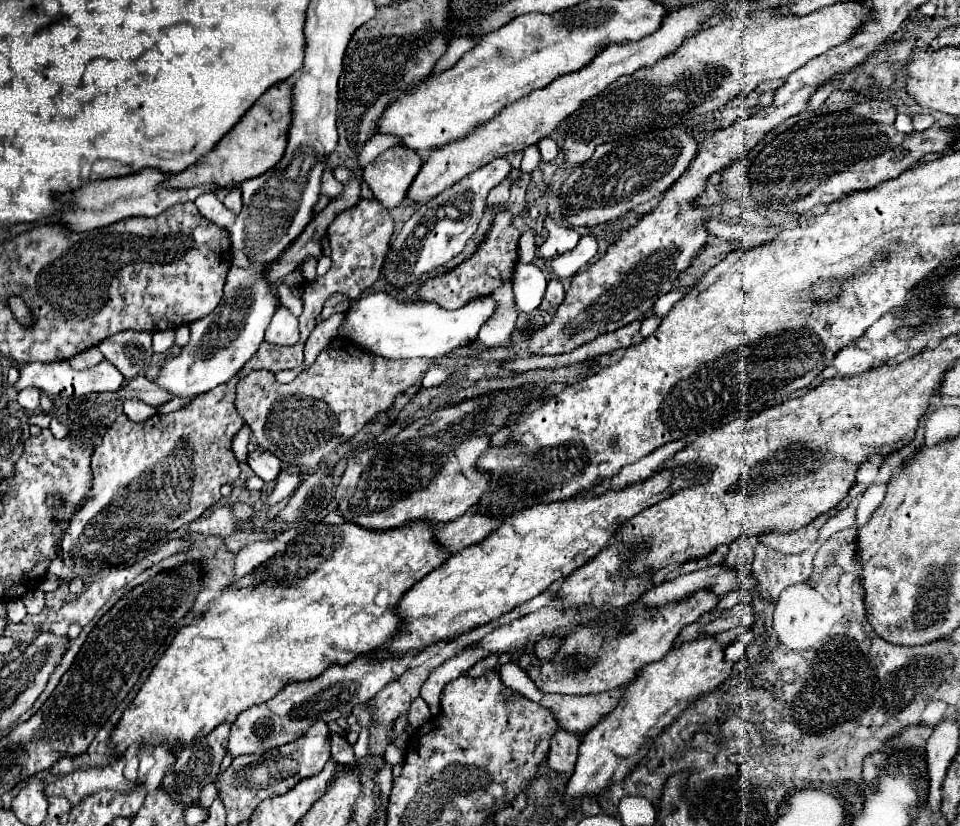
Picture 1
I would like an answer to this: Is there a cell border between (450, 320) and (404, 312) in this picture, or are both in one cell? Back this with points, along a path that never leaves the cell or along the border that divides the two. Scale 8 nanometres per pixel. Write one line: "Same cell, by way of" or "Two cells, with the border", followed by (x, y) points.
Same cell, by way of (427, 320)

